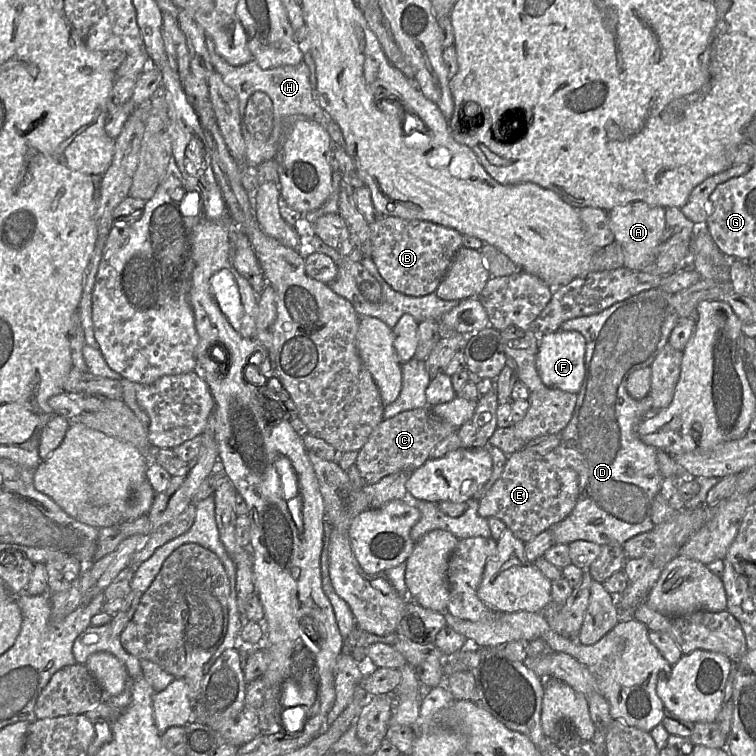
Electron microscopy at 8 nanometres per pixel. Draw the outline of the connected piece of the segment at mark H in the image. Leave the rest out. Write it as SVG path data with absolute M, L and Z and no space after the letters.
M206 34L205 45L214 70L221 75L224 83L234 90L238 97L241 122L249 97L254 92L261 91L267 94L272 101L276 125L281 125L281 140L287 128L287 120L293 116L303 116L316 121L327 129L330 118L312 94L310 71L304 61L297 65L270 69L262 69L254 59L242 66L232 66L216 52L212 38Z

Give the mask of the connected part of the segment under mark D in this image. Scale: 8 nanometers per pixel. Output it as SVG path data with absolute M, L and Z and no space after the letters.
M660 287L640 291L605 310L566 320L562 330L580 332L586 340L585 375L573 415L560 432L560 444L553 451L563 458L578 476L578 498L571 513L549 530L555 544L569 545L585 540L598 545L622 546L638 534L653 529L652 502L667 477L691 478L685 468L661 449L643 443L636 428L652 411L651 396L637 399L627 391L629 375L638 369L651 367L656 356L669 343L670 334L679 321L672 304L672 295Z

